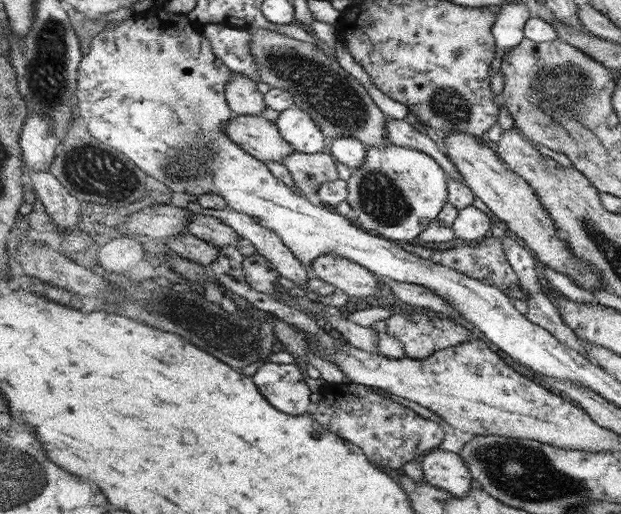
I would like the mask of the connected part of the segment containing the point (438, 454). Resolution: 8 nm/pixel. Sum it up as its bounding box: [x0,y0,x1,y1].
[420,448,473,498]

